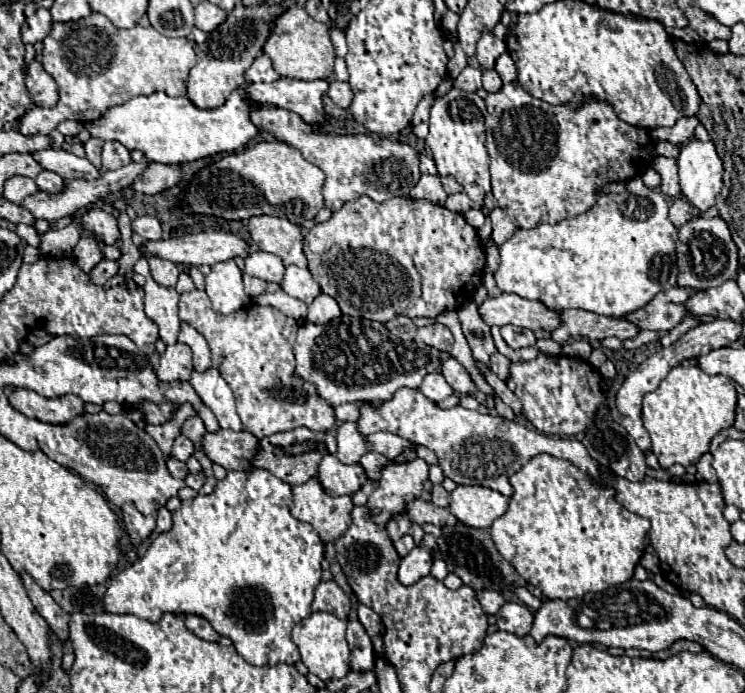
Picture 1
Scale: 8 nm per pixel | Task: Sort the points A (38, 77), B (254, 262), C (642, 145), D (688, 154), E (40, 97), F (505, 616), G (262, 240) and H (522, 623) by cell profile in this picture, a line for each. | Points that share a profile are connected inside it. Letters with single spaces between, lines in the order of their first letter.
A E
B
C
D
F H
G

